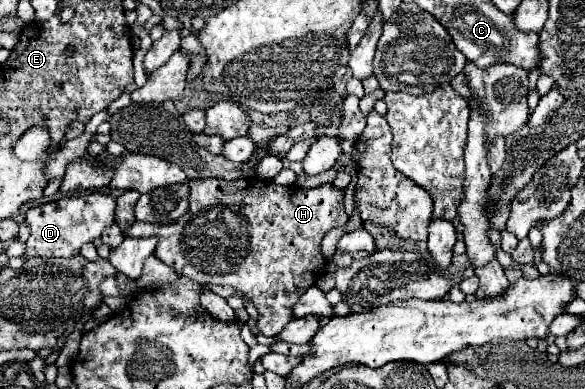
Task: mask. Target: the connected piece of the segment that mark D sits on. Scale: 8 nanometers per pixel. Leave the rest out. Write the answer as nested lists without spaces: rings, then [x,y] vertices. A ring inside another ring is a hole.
[[[88,194],[76,198],[60,198],[56,202],[30,208],[26,212],[26,224],[30,228],[26,254],[42,258],[76,256],[84,244],[98,240],[102,230],[114,222],[114,206],[116,202],[108,194]]]

